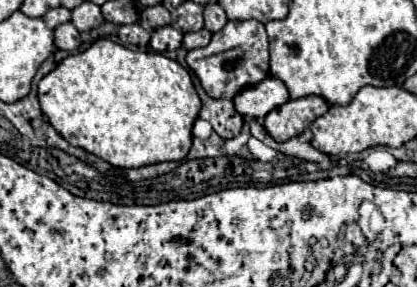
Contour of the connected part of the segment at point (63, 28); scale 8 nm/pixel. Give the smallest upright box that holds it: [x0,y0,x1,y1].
[55,23,81,51]

